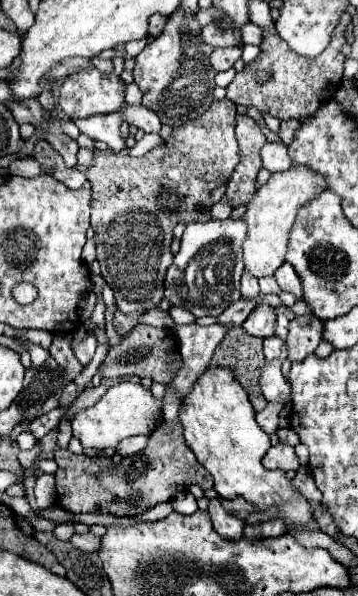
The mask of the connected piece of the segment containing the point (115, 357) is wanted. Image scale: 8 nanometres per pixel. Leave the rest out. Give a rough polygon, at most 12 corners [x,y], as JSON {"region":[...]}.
{"region":[[136,325],[100,377],[168,385],[182,367],[170,329]]}

